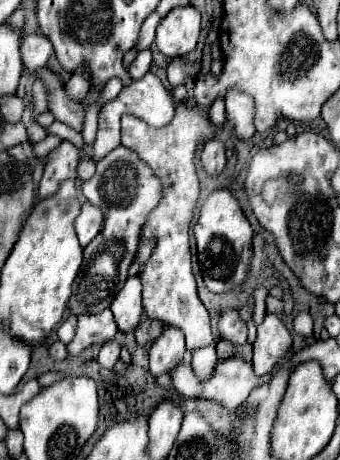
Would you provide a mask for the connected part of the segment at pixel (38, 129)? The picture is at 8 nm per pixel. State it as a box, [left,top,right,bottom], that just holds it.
[27,119,47,143]

